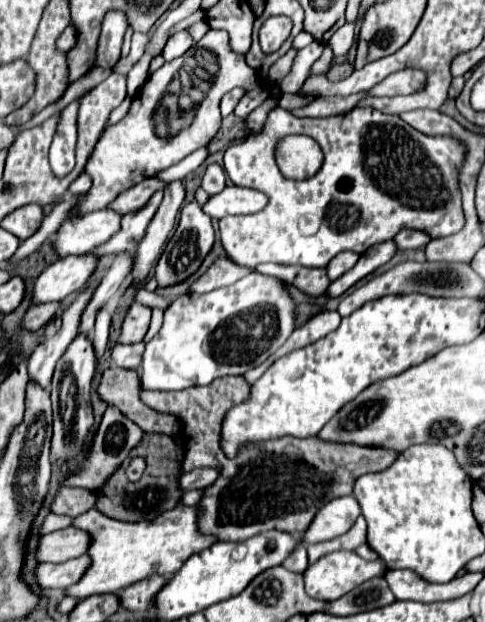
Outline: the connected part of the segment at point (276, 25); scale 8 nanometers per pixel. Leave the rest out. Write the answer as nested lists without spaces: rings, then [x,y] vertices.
[[[273,16],[267,19],[260,29],[259,40],[265,54],[277,51],[290,36],[292,21],[286,16]]]

